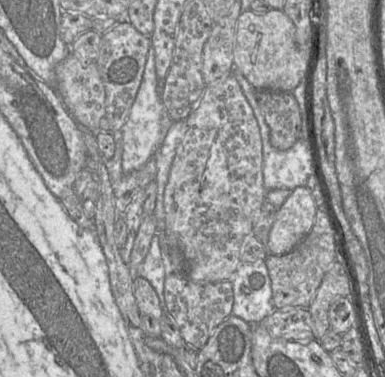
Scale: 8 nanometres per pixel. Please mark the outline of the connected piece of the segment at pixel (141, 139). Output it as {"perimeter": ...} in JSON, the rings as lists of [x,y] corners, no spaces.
{"perimeter":[[[151,47],[148,52],[143,79],[130,109],[129,116],[120,132],[114,134],[115,145],[116,137],[120,137],[123,145],[122,170],[124,175],[142,168],[155,155],[174,122],[166,111],[161,95],[158,92],[157,84],[155,53]]]}

